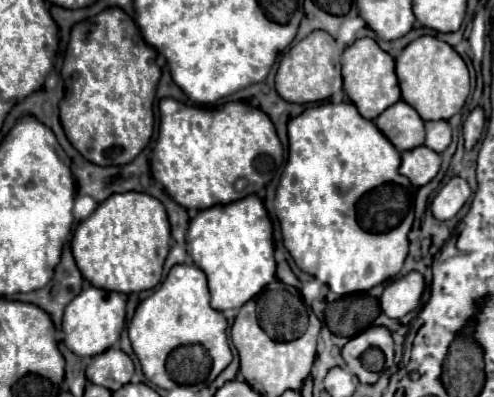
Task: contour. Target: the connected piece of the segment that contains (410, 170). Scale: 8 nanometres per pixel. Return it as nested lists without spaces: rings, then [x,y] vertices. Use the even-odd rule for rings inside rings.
[[[425,145],[415,147],[411,151],[405,151],[401,157],[403,157],[401,173],[407,179],[411,179],[411,183],[415,187],[423,187],[425,183],[429,183],[441,167],[441,155],[431,151]]]

